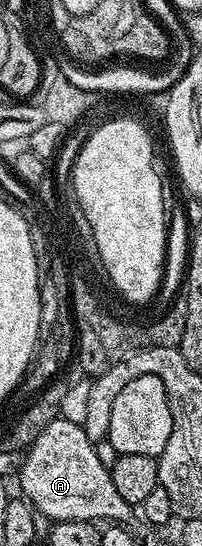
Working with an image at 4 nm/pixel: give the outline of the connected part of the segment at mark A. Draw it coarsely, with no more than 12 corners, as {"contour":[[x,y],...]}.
{"contour":[[54,418],[22,457],[20,493],[51,522],[133,508],[80,423]]}

